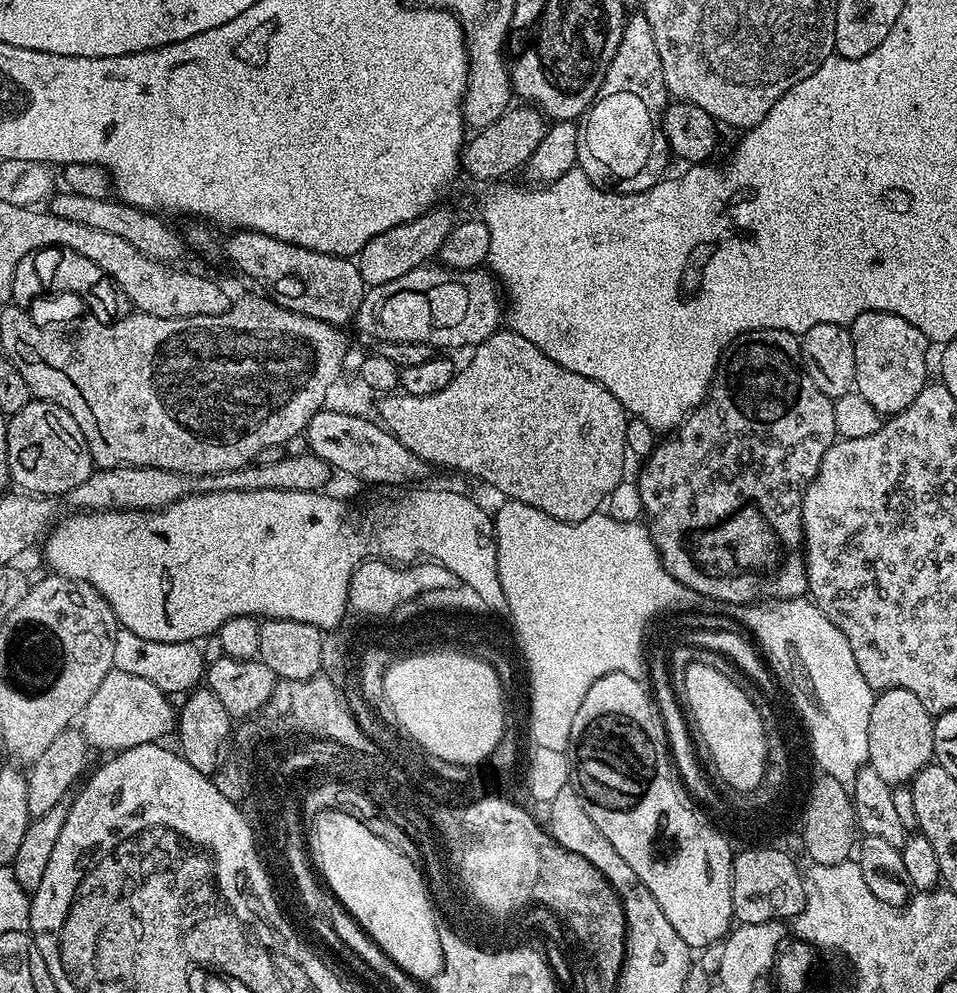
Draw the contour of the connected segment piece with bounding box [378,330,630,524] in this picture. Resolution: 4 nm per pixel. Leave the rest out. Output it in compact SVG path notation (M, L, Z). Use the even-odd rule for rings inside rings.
M511 330L505 333L475 345L468 365L457 371L446 394L385 395L378 404L379 419L406 450L414 450L429 466L442 464L456 472L469 472L497 488L501 497L534 506L567 524L582 522L582 518L601 511L611 492L625 479L629 413L606 386L558 366L522 334Z

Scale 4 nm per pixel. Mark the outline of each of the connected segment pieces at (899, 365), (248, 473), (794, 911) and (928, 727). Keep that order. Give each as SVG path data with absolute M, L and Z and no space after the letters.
M867 311L852 321L850 329L855 344L855 391L884 416L908 408L929 379L930 342L925 335L904 318L886 311Z
M313 452L298 454L297 456L285 455L278 462L253 462L238 470L226 470L222 474L206 474L205 476L187 476L178 474L174 470L158 470L157 468L143 468L142 466L122 466L121 468L101 468L94 470L82 486L74 486L66 494L76 510L89 512L111 512L125 508L137 508L143 512L150 512L158 508L165 508L181 500L183 496L190 496L193 492L221 492L222 490L302 490L303 492L319 492L327 489L328 479L334 476L333 468Z
M748 848L745 852L737 851L732 858L732 914L740 924L770 923L772 921L788 922L796 917L804 908L806 894L804 893L804 877L801 869L796 869L796 864L780 848Z
M885 688L879 693L870 710L870 750L868 764L878 770L878 778L884 778L893 786L907 785L926 765L933 763L934 716L918 702L918 694L901 688Z

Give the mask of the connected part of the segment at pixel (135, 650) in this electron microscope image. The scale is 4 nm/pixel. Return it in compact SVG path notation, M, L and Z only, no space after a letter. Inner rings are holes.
M117 629L115 636L115 662L113 669L144 677L152 681L168 696L178 696L193 691L201 685L206 674L206 659L195 641L186 643L155 642L141 638L133 631Z

